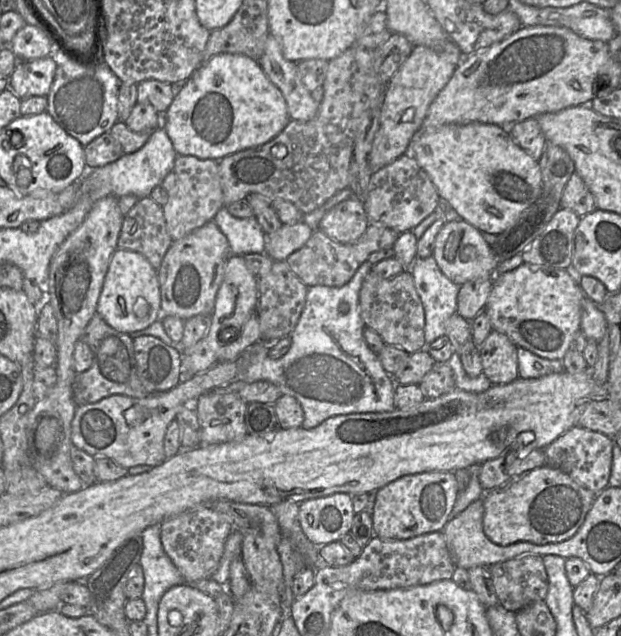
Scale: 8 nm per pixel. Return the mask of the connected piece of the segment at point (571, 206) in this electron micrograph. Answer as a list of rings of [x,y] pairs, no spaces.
[[[576,172],[572,174],[563,190],[561,208],[571,210],[579,217],[597,210],[593,195]]]

